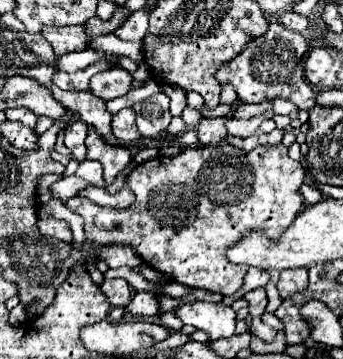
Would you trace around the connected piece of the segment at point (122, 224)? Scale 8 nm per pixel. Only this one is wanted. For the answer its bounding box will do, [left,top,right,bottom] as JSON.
[68,144,304,296]

